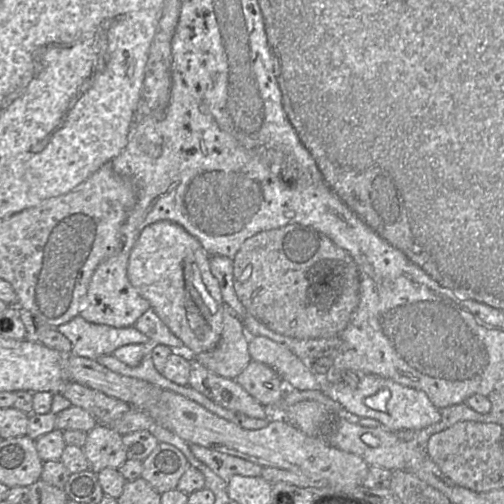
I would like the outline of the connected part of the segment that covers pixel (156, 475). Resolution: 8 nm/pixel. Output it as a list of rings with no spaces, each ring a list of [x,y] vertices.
[[[160,442],[142,463],[140,477],[159,494],[176,489],[180,478],[190,465],[178,448]]]

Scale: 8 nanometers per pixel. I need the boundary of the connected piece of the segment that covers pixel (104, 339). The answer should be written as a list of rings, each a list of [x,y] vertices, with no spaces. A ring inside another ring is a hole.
[[[80,315],[56,327],[72,345],[71,354],[96,360],[125,345],[148,344],[150,339],[131,327],[114,328],[86,321]]]

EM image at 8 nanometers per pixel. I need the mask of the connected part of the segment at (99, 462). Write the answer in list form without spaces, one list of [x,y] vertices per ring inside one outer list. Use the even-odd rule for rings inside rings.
[[[97,424],[87,433],[82,449],[95,473],[104,468],[118,469],[127,460],[122,435],[105,424]]]

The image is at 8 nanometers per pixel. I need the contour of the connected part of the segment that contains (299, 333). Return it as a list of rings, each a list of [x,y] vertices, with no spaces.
[[[297,223],[247,238],[233,258],[233,284],[249,314],[274,332],[298,339],[337,336],[359,303],[359,272],[352,257],[322,232]]]

